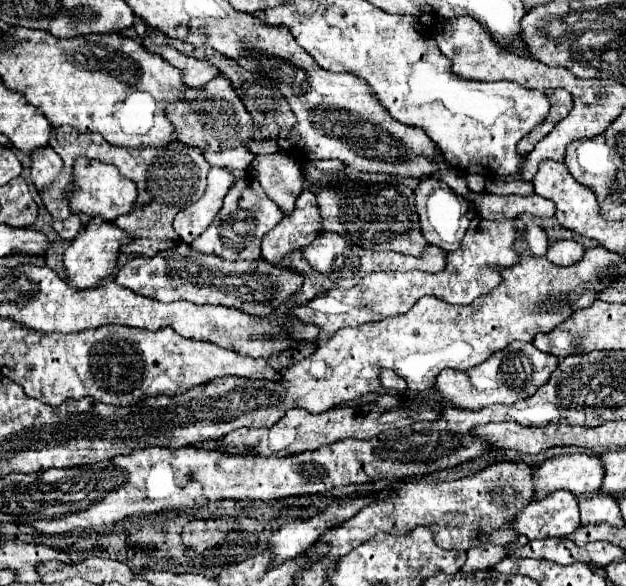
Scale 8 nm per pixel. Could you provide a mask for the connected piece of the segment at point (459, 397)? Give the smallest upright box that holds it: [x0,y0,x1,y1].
[436,342,558,408]

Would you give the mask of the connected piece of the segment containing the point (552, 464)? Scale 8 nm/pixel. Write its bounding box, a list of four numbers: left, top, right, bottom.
[534,454,604,500]

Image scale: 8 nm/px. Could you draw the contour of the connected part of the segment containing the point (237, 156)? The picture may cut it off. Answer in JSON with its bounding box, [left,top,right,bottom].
[202,148,254,170]

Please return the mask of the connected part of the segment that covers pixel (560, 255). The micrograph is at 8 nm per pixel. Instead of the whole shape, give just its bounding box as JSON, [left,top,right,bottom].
[546,240,584,266]

